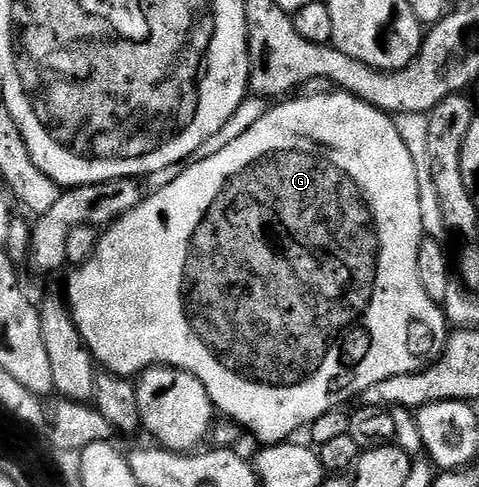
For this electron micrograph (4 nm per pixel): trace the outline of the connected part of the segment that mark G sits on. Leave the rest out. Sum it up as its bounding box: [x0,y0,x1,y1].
[66,91,450,445]

